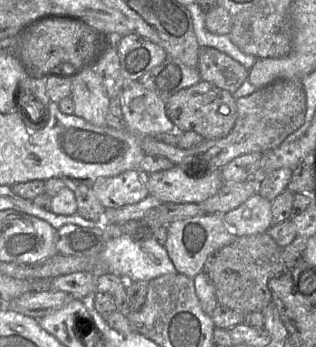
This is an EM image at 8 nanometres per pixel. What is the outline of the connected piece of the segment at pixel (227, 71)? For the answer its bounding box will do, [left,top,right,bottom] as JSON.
[198,47,248,93]

